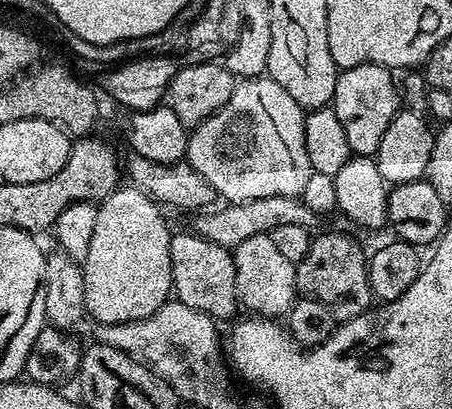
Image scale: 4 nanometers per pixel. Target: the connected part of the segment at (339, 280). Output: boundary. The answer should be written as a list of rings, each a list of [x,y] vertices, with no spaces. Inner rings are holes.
[[[317,234],[307,256],[296,263],[297,288],[302,295],[319,300],[331,308],[333,317],[348,320],[370,309],[373,290],[369,287],[369,262],[365,250],[345,234]]]

